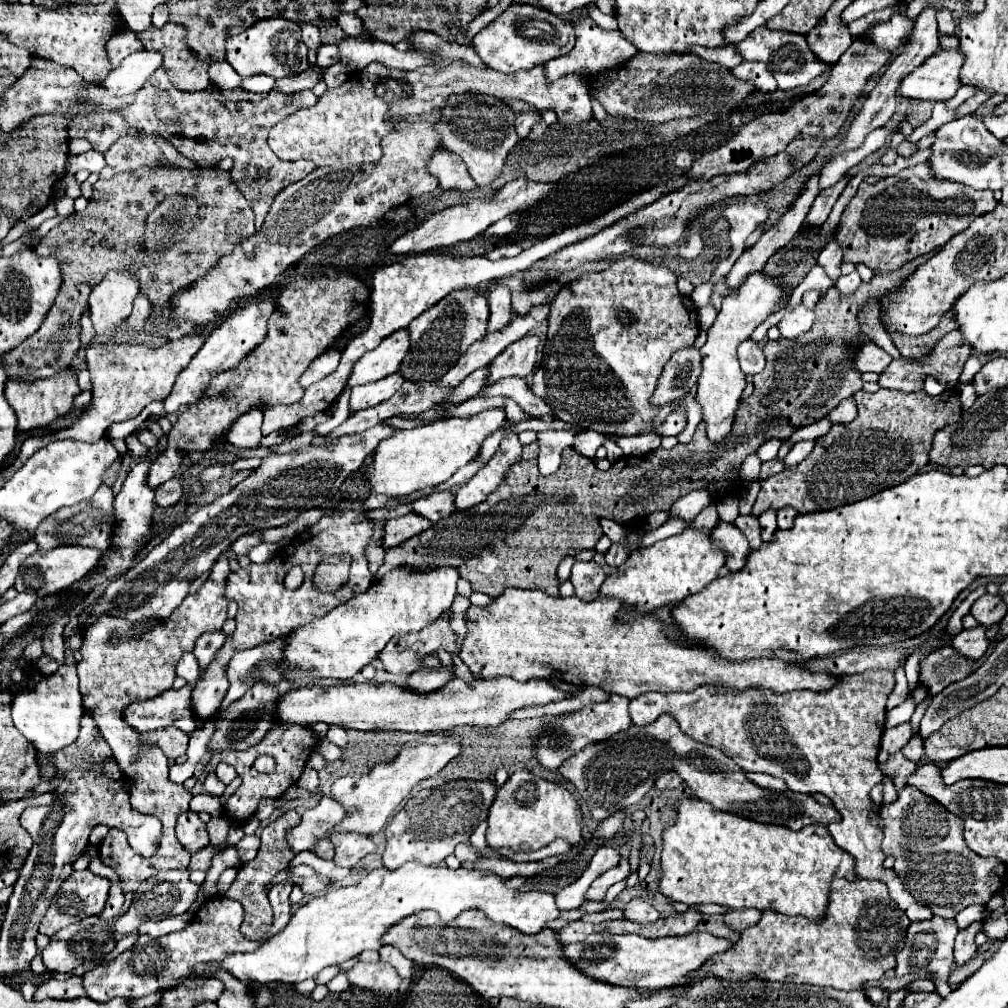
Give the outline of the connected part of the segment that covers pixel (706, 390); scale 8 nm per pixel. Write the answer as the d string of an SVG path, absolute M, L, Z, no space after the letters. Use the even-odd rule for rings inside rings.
M762 271L752 273L746 277L746 281L740 285L738 291L724 297L718 319L708 329L708 341L700 349L702 375L698 377L696 401L702 409L702 421L706 423L706 435L712 443L724 441L726 435L730 433L736 409L742 399L742 391L746 387L746 379L738 365L736 349L742 343L742 339L748 339L752 335L752 331L762 321L766 321L776 311L776 307L780 307L782 297L784 297L784 289L776 279L772 279L770 275L766 275Z

